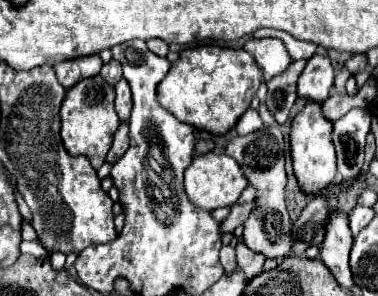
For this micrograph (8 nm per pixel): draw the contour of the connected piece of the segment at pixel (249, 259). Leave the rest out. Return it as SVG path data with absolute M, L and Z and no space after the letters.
M238 243L236 247L236 253L238 253L238 265L248 273L250 279L254 279L256 275L260 275L264 269L264 257L262 255L256 255L252 249L248 249L244 243Z

